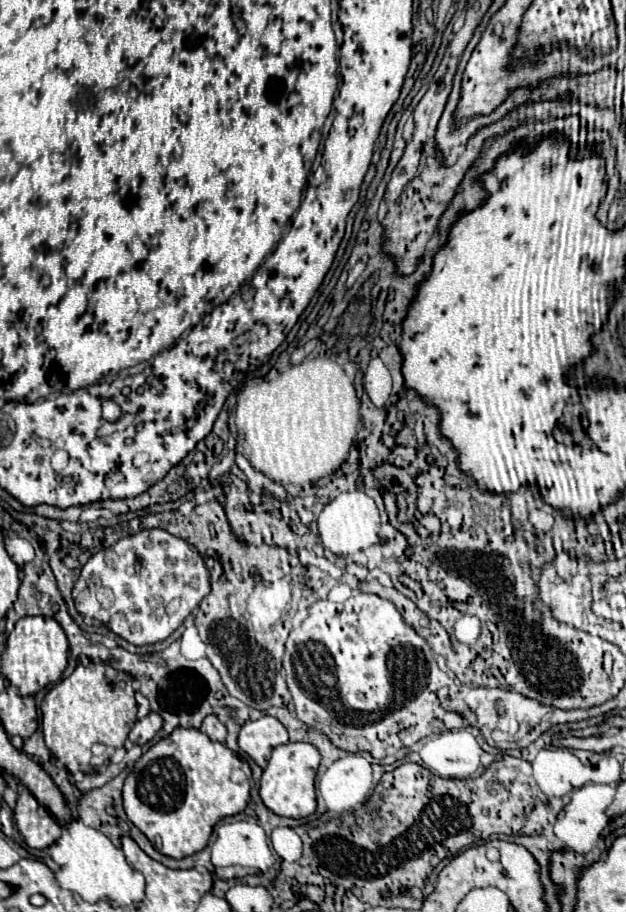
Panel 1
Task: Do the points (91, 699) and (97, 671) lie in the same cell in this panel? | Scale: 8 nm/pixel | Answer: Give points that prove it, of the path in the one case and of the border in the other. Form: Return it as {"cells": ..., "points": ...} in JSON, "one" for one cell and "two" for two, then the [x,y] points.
{"cells":"one","points":[[92,685]]}

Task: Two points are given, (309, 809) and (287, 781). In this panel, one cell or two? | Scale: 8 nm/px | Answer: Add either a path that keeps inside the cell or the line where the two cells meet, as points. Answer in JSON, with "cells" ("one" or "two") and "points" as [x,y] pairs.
{"cells":"one","points":[[296,795]]}

